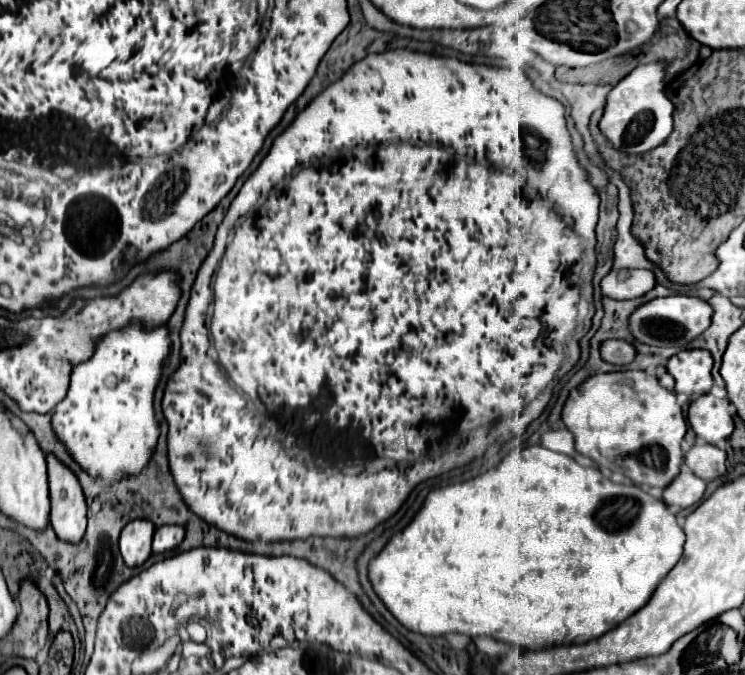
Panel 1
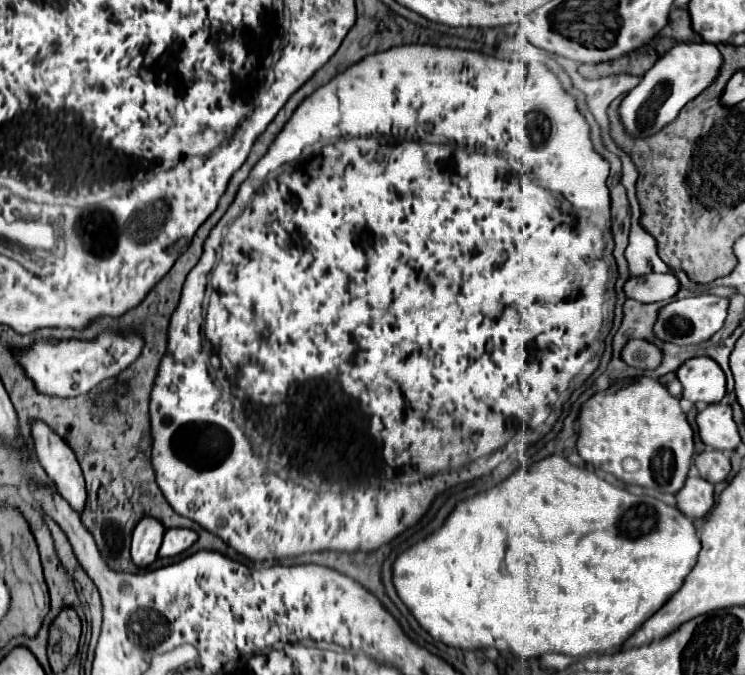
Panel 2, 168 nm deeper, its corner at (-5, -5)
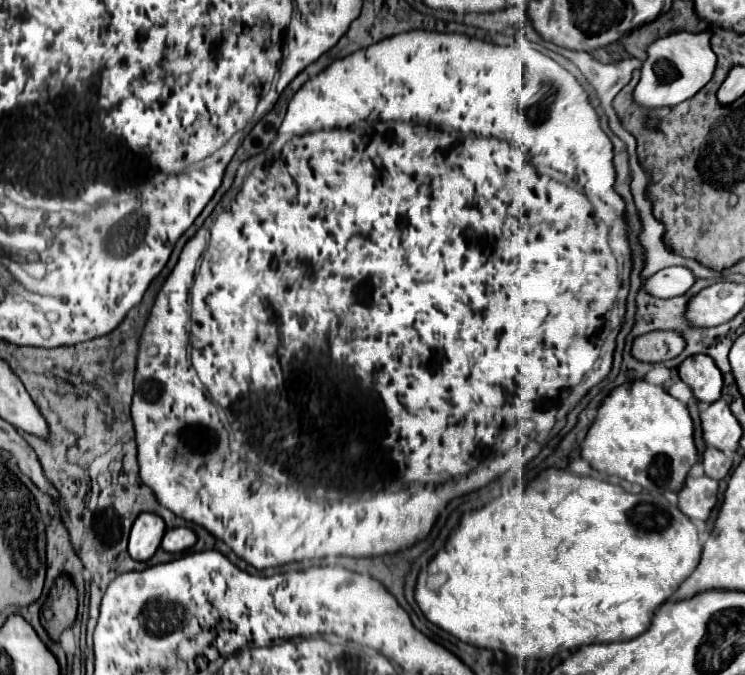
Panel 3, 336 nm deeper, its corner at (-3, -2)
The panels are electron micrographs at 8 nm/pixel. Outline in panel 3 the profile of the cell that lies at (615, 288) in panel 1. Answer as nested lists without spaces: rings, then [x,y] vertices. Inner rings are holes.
[[[671,266],[667,270],[653,274],[645,282],[645,290],[657,298],[675,298],[675,296],[683,296],[695,284],[695,280],[697,278],[689,268]]]

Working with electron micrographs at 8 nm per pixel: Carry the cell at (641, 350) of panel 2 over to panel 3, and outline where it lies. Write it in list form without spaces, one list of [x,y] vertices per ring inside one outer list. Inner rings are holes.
[[[655,330],[639,336],[633,342],[633,356],[649,364],[671,360],[679,356],[683,350],[685,350],[685,338],[681,332],[673,332],[673,330],[669,332]]]

